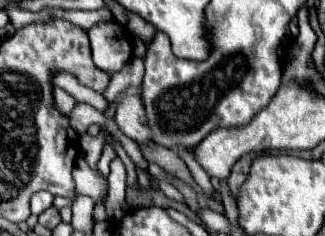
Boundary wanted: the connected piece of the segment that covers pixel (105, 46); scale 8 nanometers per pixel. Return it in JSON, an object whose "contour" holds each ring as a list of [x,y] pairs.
{"contour":[[[115,19],[93,25],[89,31],[91,55],[101,71],[115,73],[131,59],[131,41],[121,23]]]}

